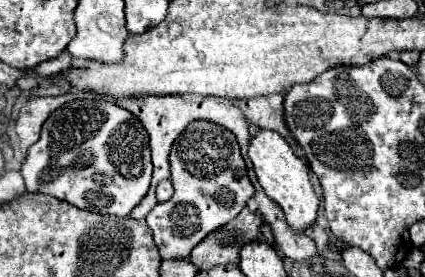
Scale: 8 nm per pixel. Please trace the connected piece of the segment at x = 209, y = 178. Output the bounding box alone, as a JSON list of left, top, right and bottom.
[146,120,254,260]

